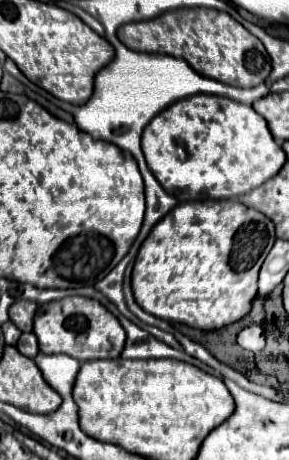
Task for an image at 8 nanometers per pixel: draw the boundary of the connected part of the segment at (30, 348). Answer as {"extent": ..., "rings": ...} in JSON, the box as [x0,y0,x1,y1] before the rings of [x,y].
{"extent":[16,333,38,357],"rings":[[[22,333],[22,337],[20,337],[16,347],[26,357],[36,357],[38,355],[38,339],[36,339],[34,333]]]}

